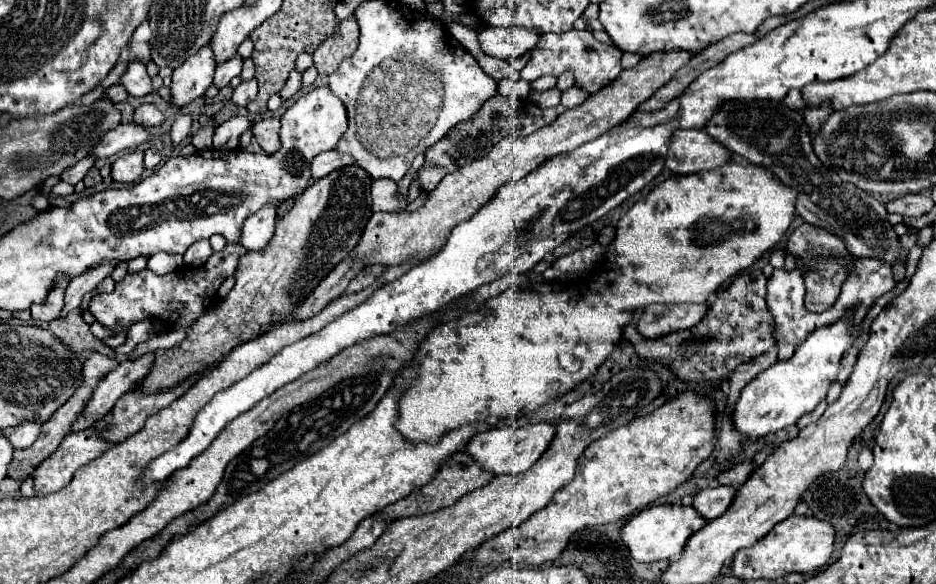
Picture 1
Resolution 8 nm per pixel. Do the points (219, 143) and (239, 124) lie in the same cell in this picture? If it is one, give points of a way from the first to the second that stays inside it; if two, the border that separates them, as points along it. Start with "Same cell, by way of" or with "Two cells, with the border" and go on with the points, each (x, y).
Same cell, by way of (225, 130)

